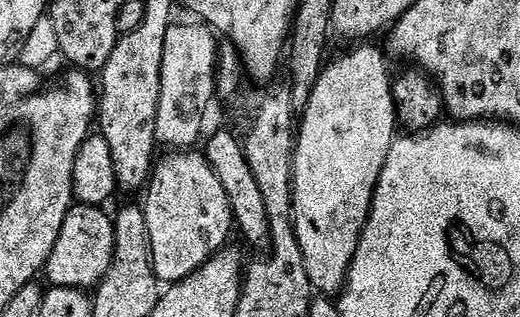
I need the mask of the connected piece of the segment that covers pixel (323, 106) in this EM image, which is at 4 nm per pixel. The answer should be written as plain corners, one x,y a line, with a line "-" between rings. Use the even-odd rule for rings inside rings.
373,44
358,45
361,46
358,50
343,55
338,62
330,61
321,71
321,79
315,84
295,138
293,227
303,252
303,264
307,268
310,287
321,296
337,296
345,289
353,258
361,243
361,234
369,223
377,182
381,179
385,161
399,134
397,102
393,99
395,78
392,73
389,75
386,51
376,50
369,45

